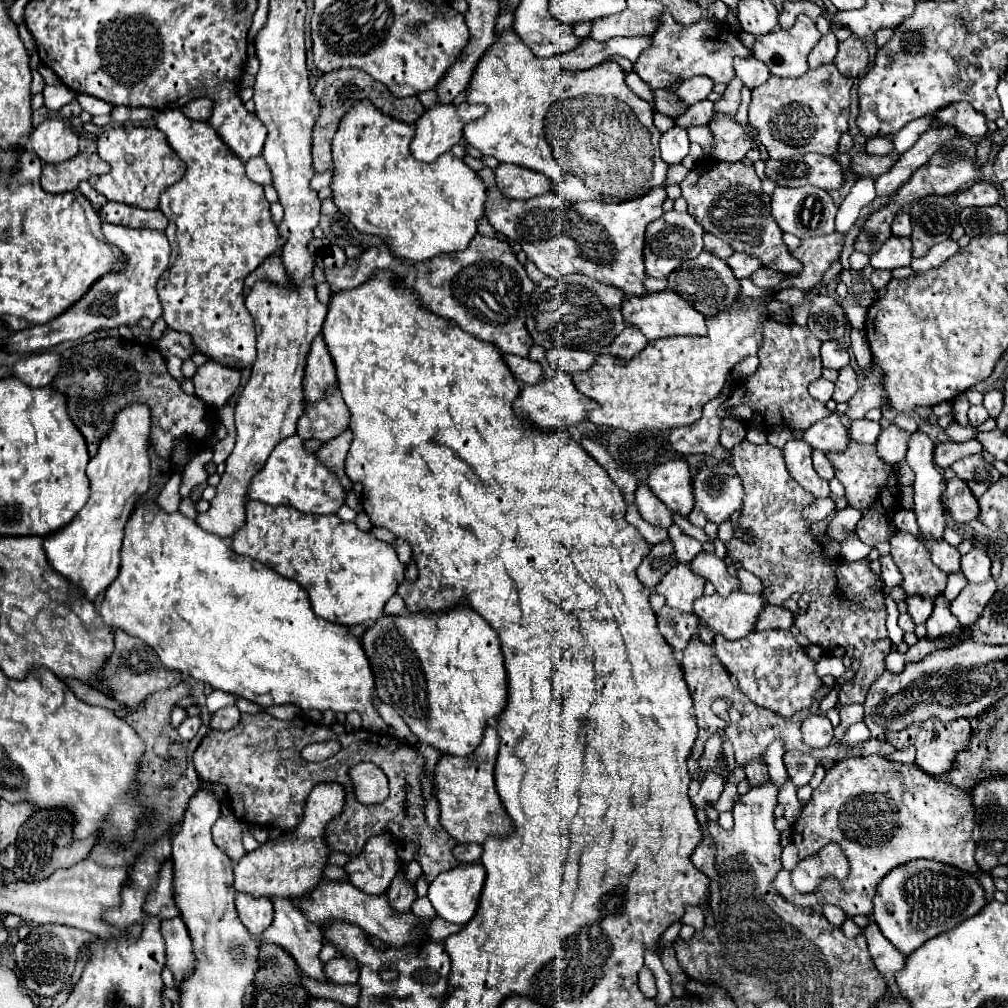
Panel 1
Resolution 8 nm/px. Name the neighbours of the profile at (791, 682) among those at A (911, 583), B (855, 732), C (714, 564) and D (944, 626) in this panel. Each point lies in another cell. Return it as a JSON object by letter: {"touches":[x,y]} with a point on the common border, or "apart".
{"A":"apart","B":"apart","C":"apart","D":"apart"}

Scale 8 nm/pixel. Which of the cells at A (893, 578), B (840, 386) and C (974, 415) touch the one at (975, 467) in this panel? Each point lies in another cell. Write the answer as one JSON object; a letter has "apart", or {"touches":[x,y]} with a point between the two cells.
{"A":"apart","B":"apart","C":"apart"}

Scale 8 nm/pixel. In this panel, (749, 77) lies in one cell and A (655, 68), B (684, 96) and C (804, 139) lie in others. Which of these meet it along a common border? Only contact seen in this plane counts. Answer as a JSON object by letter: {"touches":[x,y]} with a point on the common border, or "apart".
{"A":{"touches":[741,58]},"B":"apart","C":{"touches":[761,83]}}

